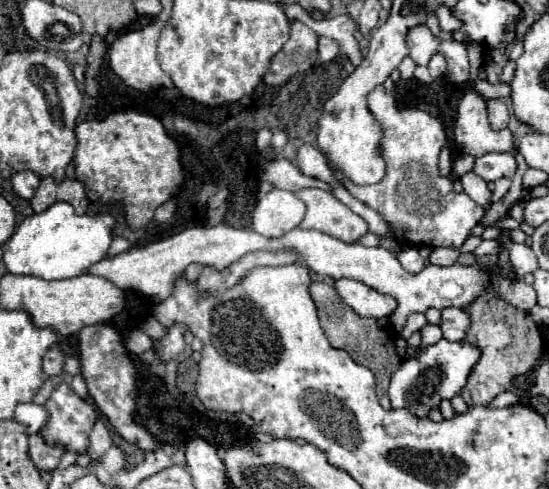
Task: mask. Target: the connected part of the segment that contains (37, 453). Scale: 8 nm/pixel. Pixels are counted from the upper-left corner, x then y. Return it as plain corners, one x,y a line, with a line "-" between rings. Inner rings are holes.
40,433
30,435
30,455
38,469
54,471
60,465
66,449
62,445
48,445

